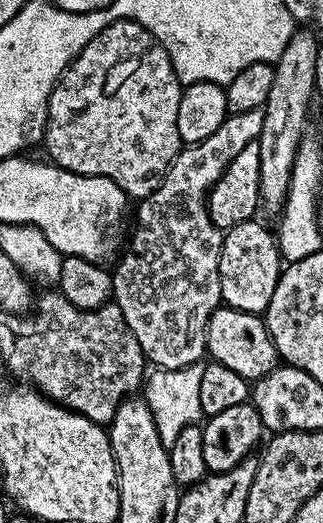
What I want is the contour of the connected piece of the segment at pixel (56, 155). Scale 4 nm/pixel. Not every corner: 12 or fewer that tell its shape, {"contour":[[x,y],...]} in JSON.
{"contour":[[113,21],[52,91],[49,160],[147,197],[183,144],[168,51]]}

